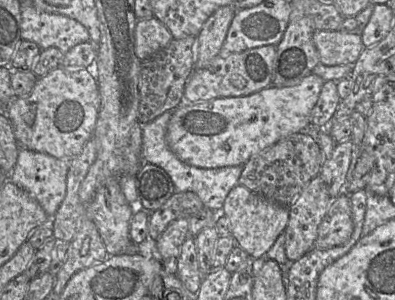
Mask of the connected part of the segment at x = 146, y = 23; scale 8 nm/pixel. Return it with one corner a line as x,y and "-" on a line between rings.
154,16
137,20
135,54
142,61
166,47
173,39
167,27

